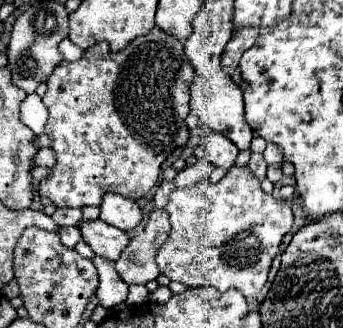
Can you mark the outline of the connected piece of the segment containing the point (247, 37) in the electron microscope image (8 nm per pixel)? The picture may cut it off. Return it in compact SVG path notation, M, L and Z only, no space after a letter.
M242 27L232 35L232 39L226 45L226 51L222 53L222 63L228 73L236 69L242 53L254 45L256 37L258 37L258 27Z

